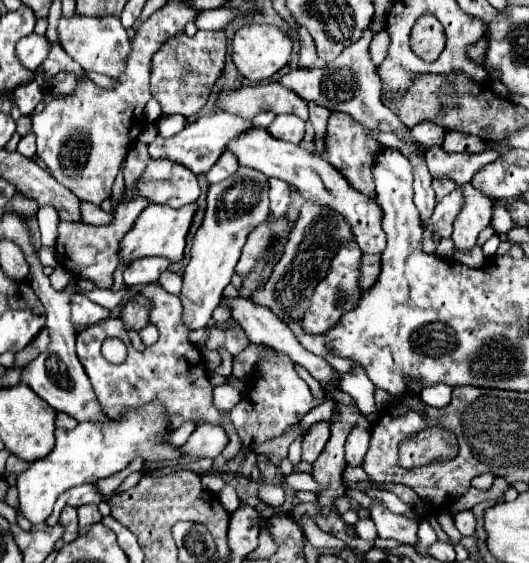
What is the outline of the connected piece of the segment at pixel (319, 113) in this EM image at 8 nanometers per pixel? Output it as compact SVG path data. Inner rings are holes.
M309 102L309 120L311 120L311 124L315 126L315 132L317 132L317 136L315 136L317 152L315 154L321 156L321 158L327 156L325 154L325 146L323 146L323 134L325 134L325 128L327 128L327 118L329 118L329 110L327 108Z

